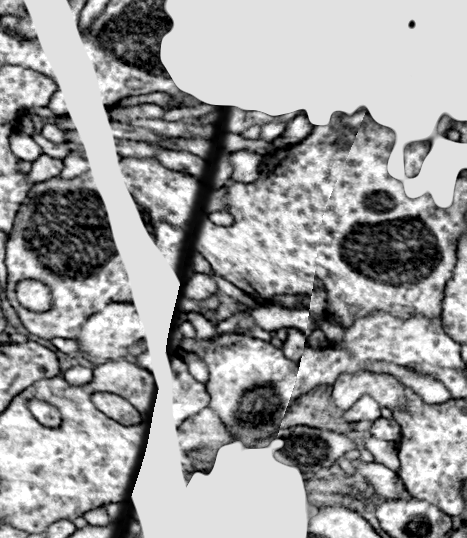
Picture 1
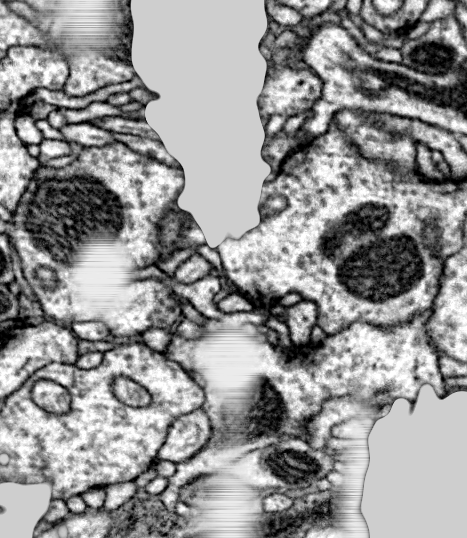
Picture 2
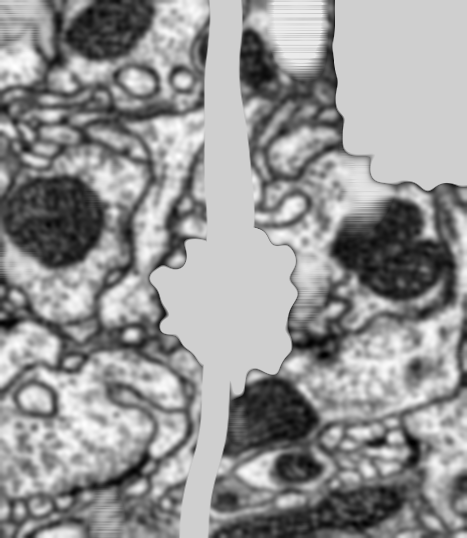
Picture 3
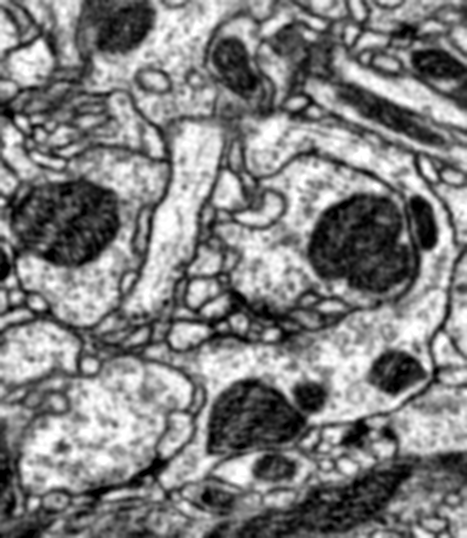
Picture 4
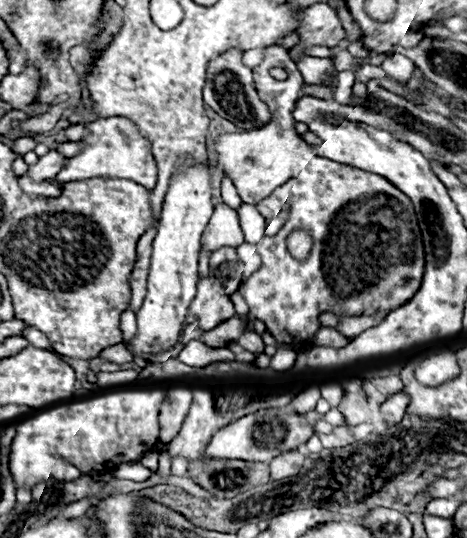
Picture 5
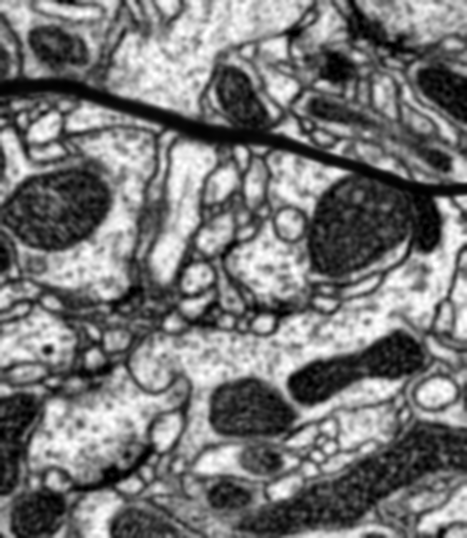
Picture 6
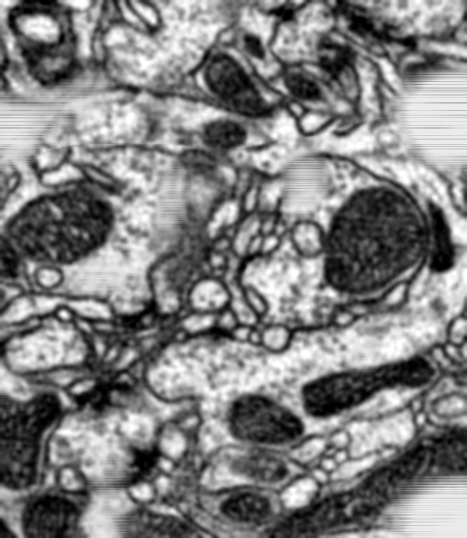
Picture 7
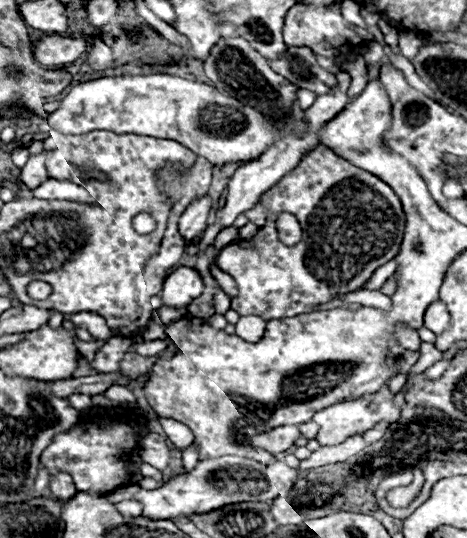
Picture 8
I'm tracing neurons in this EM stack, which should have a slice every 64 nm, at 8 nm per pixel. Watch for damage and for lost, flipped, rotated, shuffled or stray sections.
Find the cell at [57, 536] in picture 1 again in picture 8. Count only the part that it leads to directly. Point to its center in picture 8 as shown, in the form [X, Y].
[62, 485]

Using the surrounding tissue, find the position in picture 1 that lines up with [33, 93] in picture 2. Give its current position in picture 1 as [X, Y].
[23, 109]

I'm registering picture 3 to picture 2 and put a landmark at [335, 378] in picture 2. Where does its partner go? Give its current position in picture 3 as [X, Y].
[357, 379]

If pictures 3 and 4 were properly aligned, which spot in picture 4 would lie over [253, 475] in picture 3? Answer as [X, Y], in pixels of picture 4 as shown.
[241, 475]

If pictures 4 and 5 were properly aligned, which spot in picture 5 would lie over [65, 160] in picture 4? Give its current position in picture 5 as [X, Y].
[60, 185]

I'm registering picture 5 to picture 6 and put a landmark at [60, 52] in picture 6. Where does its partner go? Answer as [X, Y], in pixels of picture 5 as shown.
[56, 56]

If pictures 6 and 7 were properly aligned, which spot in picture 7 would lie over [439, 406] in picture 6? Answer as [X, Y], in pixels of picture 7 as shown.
[453, 418]

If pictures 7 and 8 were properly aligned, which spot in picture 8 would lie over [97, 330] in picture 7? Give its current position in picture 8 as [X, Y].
[89, 342]

